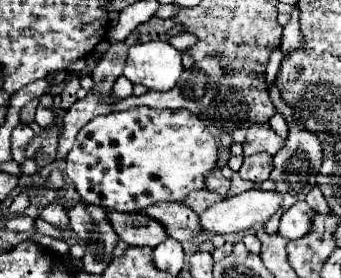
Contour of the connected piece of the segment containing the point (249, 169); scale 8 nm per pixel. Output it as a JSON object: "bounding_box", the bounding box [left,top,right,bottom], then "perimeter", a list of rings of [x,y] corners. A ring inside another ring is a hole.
{"bounding_box":[239,153,273,183],"perimeter":[[[259,153],[259,155],[249,155],[243,159],[239,175],[243,179],[251,179],[253,183],[261,183],[269,179],[271,169],[273,169],[273,157],[267,153]]]}

